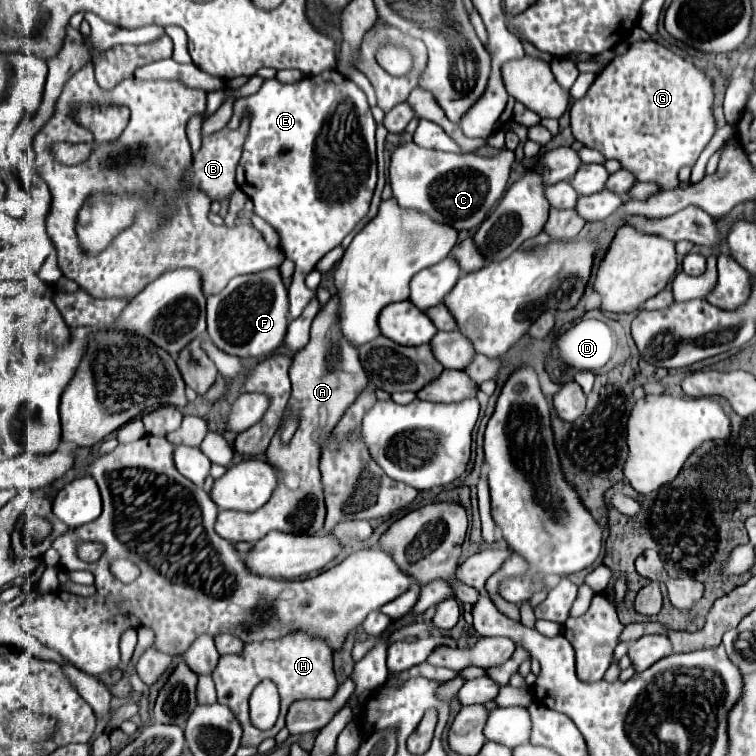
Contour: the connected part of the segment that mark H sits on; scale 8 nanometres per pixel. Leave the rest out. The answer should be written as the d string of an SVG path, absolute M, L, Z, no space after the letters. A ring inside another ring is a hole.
M291 631L275 641L247 643L241 653L221 655L211 677L217 687L217 701L229 705L243 725L243 745L259 745L263 739L275 737L279 729L285 727L285 715L291 703L299 699L331 699L337 691L331 647L321 637L313 637L303 631ZM263 679L271 679L281 695L281 713L275 727L269 731L261 731L249 723L249 697Z

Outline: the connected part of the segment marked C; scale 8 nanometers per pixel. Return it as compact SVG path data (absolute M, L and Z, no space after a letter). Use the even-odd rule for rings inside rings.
M405 143L391 155L389 183L399 207L421 211L437 223L457 227L457 231L471 231L481 225L489 209L503 197L514 161L514 151L507 148L493 157L479 157L475 153L457 157L455 153L429 151Z

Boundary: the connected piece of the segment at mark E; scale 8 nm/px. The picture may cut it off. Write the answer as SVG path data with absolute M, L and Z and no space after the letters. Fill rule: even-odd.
M339 71L309 75L293 85L283 85L277 79L267 79L255 95L235 101L233 117L227 127L237 129L245 111L251 113L251 129L247 133L243 155L236 168L236 182L239 189L255 203L255 213L279 233L285 257L295 263L295 273L289 287L289 319L297 319L301 311L317 297L315 291L305 287L307 273L315 269L325 253L341 245L343 237L369 211L369 203L377 183L377 123L371 115L365 93L355 83L345 79Z

